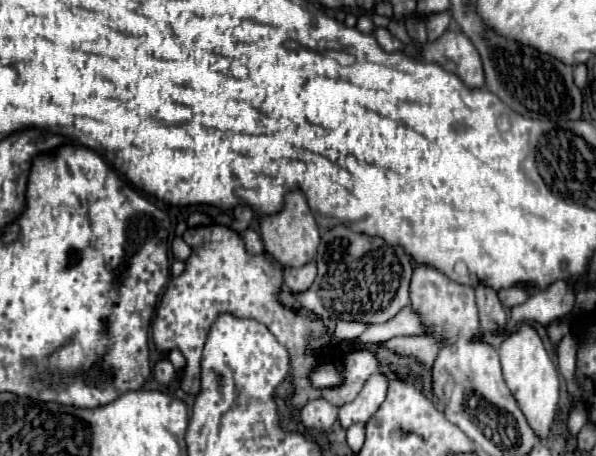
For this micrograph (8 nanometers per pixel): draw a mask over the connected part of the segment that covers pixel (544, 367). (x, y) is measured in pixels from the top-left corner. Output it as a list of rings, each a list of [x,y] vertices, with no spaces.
[[[521,326],[515,334],[505,338],[499,346],[499,358],[503,366],[503,378],[515,396],[521,412],[525,414],[531,430],[537,438],[547,438],[551,434],[551,426],[557,416],[559,396],[561,396],[561,380],[553,360],[549,358],[539,334],[531,326]]]

